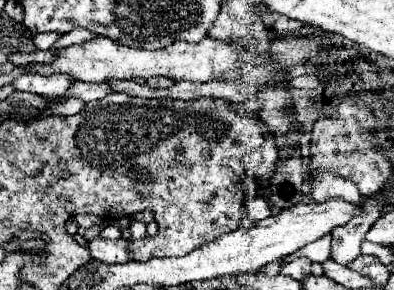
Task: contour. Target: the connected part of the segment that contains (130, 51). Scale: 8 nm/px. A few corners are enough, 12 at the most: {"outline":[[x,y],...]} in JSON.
{"outline":[[95,36],[31,74],[105,82],[209,82],[239,70],[239,48],[209,36],[141,50]]}

